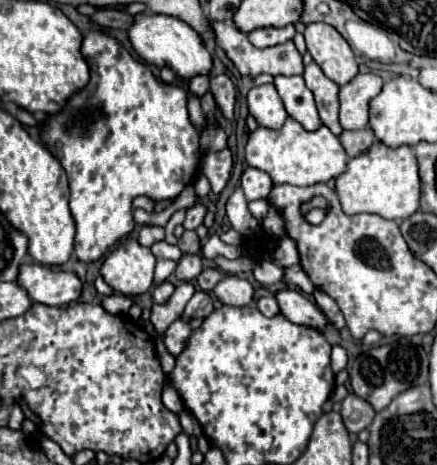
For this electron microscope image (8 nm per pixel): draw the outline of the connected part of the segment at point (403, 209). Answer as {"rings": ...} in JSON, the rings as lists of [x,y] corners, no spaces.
{"rings":[[[371,146],[369,152],[351,158],[347,170],[337,178],[337,194],[345,214],[379,214],[389,220],[407,220],[419,210],[419,164],[409,146]]]}

